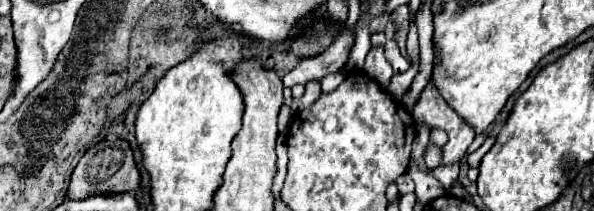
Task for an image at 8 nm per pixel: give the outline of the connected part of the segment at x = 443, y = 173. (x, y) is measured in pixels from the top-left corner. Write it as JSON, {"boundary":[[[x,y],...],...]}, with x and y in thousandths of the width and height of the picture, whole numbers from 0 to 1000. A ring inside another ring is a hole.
{"boundary":[[[761,768],[761,777],[751,777],[751,787],[741,787],[734,806],[727,806],[727,825],[747,872],[747,891],[754,900],[761,882],[761,863],[771,844],[771,815],[774,815],[774,768]]]}

